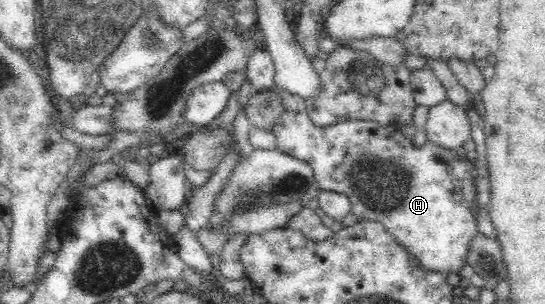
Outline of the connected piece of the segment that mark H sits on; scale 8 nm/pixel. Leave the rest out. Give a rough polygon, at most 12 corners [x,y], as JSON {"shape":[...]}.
{"shape":[[285,110],[276,148],[423,270],[458,274],[478,225],[461,147]]}

